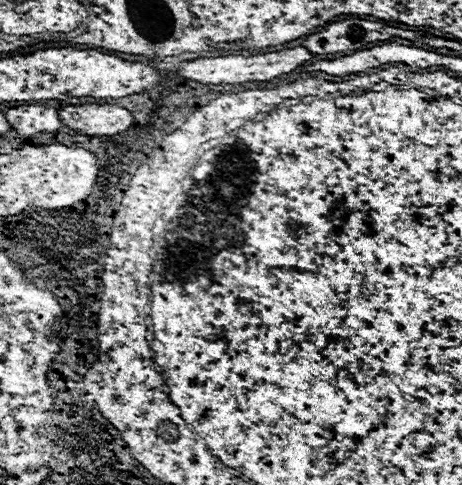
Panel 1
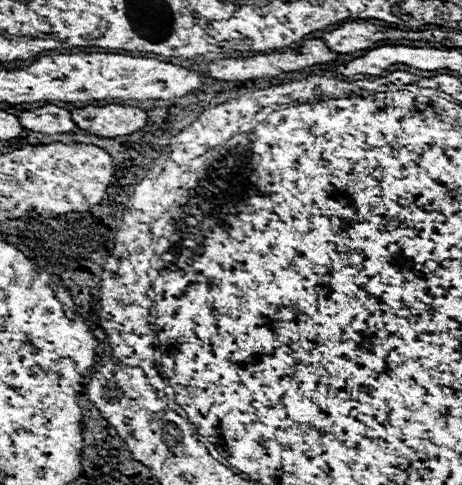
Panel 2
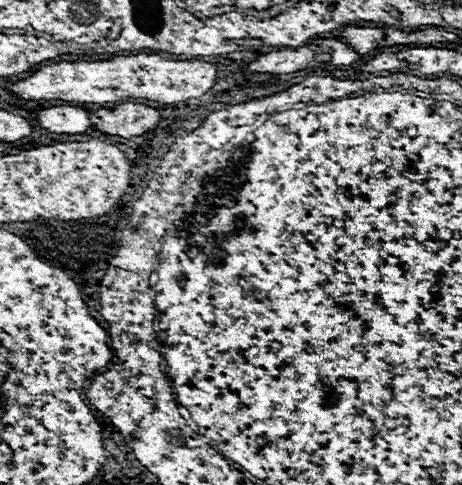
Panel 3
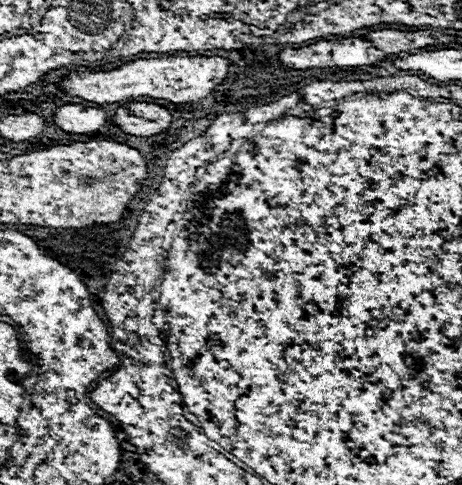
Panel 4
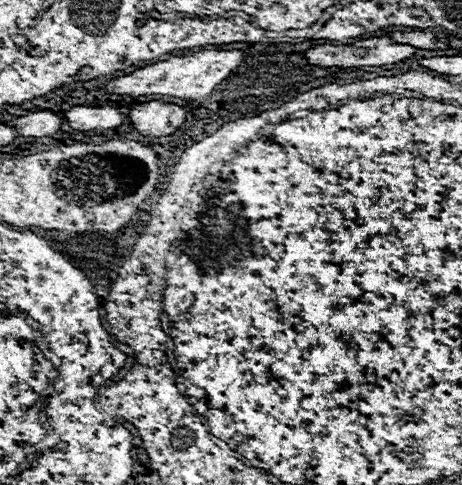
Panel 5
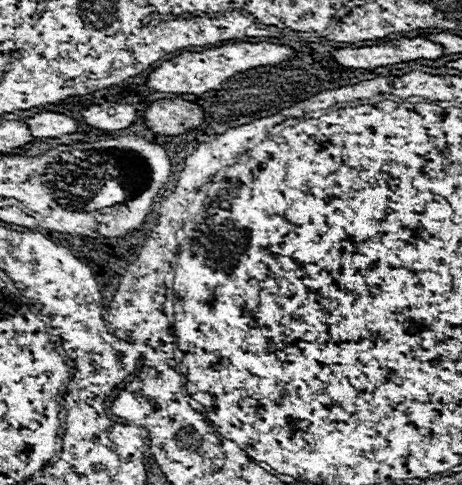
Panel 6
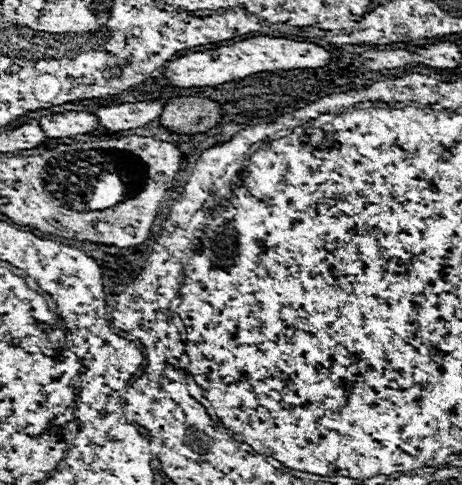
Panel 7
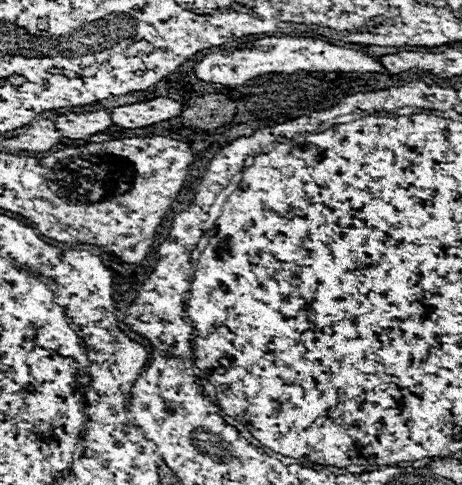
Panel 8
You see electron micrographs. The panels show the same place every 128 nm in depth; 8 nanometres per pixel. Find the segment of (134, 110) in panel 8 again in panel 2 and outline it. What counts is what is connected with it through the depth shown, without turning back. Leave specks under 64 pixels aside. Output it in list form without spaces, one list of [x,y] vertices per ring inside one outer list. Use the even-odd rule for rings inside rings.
[[[52,104],[20,112],[18,122],[30,132],[40,132],[40,134],[50,134],[50,136],[76,130],[76,124],[70,118],[70,112]]]

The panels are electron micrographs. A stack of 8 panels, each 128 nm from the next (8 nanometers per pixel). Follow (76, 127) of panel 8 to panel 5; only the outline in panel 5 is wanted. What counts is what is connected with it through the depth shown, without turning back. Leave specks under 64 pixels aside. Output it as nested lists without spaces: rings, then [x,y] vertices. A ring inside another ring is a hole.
[[[50,110],[30,112],[28,116],[18,116],[16,120],[10,122],[10,126],[14,126],[14,130],[18,132],[18,136],[34,136],[34,138],[52,136],[54,132],[60,130],[62,124],[64,120]]]

